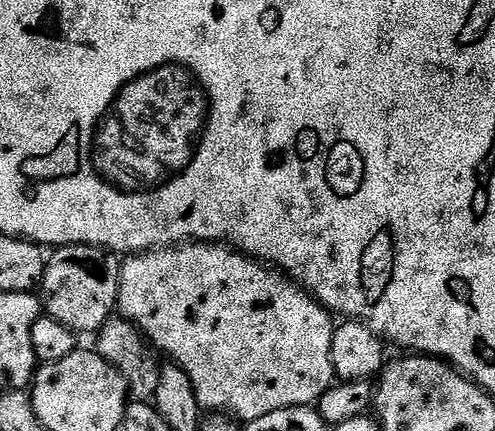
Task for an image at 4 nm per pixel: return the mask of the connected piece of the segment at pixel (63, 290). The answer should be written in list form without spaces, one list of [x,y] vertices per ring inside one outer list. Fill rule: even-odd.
[[[71,243],[68,247],[55,248],[47,261],[42,284],[42,305],[47,318],[57,319],[77,333],[99,332],[100,326],[113,318],[120,301],[121,256],[103,247]]]

